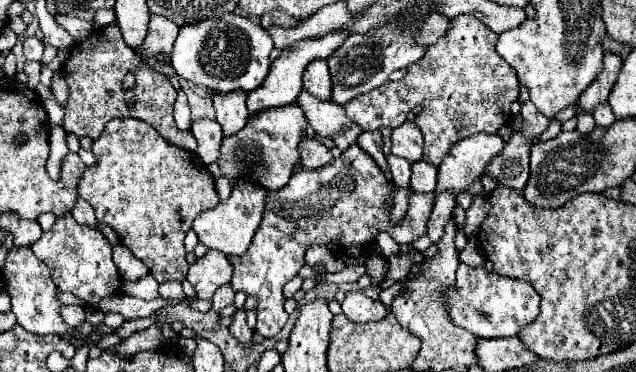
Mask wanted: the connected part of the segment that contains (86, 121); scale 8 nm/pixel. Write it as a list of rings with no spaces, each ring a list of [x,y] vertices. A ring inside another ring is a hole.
[[[116,22],[100,30],[94,30],[84,44],[76,46],[62,68],[62,76],[70,88],[70,100],[64,108],[66,132],[74,132],[76,136],[90,136],[92,140],[96,140],[112,118],[132,116],[150,122],[164,140],[182,146],[184,150],[190,152],[196,150],[196,138],[188,130],[186,132],[178,130],[174,124],[172,118],[172,106],[176,102],[174,86],[164,74],[148,66],[130,46],[126,46],[126,42],[122,42],[122,32],[118,30]],[[128,72],[136,76],[136,84],[132,88],[122,86],[122,80]]]

